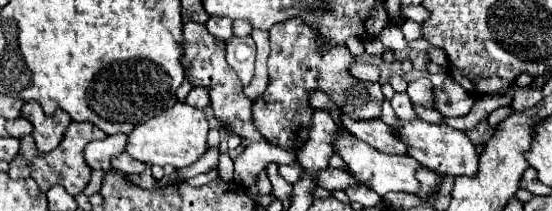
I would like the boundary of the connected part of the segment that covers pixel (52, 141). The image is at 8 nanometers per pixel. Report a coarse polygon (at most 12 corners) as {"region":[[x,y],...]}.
{"region":[[32,100],[22,118],[32,122],[32,136],[44,154],[62,142],[72,120],[64,110],[46,116]]}

